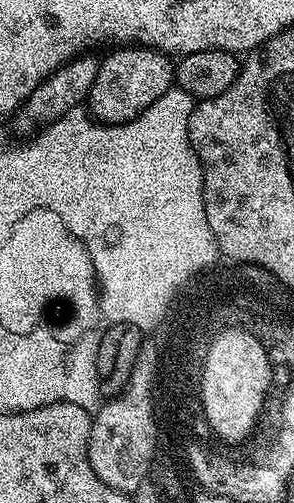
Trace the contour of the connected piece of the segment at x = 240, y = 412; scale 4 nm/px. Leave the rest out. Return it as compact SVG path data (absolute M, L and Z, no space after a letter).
M226 333L217 341L210 353L205 386L206 407L214 429L217 429L216 434L236 438L242 434L250 437L254 433L265 403L262 395L267 388L266 380L266 358L250 337L242 333Z

